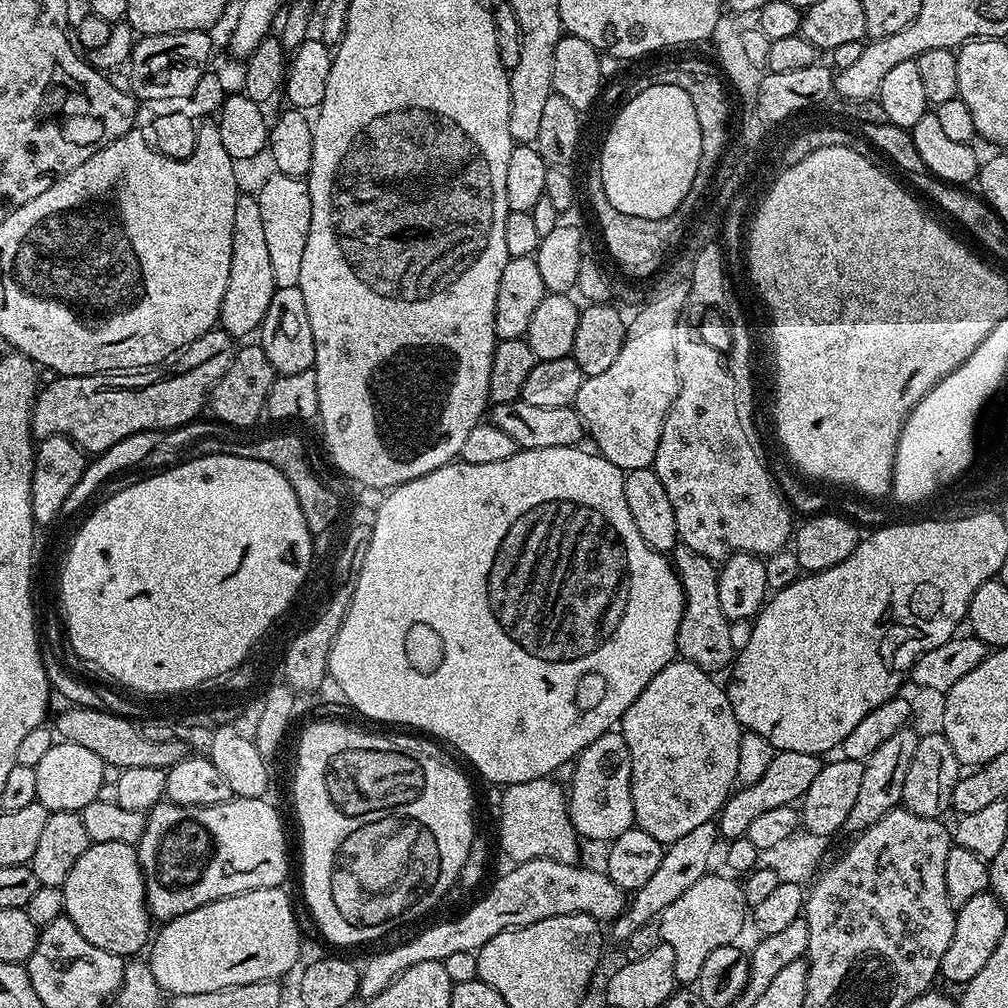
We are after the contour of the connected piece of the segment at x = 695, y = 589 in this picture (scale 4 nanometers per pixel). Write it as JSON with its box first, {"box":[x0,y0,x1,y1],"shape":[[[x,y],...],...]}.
{"box":[670,543,734,674],"shape":[[[677,543],[670,553],[672,567],[684,591],[684,613],[678,626],[676,651],[679,659],[689,660],[703,672],[717,674],[729,667],[734,660],[734,649],[730,642],[730,621],[722,614],[722,602],[718,602],[717,565],[698,550],[690,550],[690,546]]]}

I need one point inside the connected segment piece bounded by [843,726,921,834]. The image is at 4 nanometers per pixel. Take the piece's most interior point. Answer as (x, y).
(884, 774)

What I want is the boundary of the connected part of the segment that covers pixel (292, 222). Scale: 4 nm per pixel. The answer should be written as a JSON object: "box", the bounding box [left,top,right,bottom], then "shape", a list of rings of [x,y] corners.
{"box":[258,176,310,288],"shape":[[[299,176],[272,177],[258,191],[262,223],[266,234],[266,247],[274,269],[277,288],[295,288],[302,274],[302,254],[306,250],[306,238],[310,234],[310,190]]]}

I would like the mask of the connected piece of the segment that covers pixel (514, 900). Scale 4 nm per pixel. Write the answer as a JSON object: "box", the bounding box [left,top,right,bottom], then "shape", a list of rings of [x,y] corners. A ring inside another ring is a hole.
{"box":[360,858,626,1001],"shape":[[[534,858],[512,866],[492,884],[492,889],[477,904],[472,904],[461,916],[444,920],[424,928],[413,940],[396,944],[385,952],[369,958],[360,968],[361,1001],[374,998],[394,982],[410,966],[418,962],[438,960],[443,962],[455,954],[466,950],[476,952],[490,938],[511,928],[530,926],[542,922],[542,918],[554,918],[562,914],[590,914],[601,922],[611,922],[621,916],[626,907],[626,892],[609,878],[607,871],[595,872],[592,868],[580,868],[579,863],[554,862],[550,858]]]}

